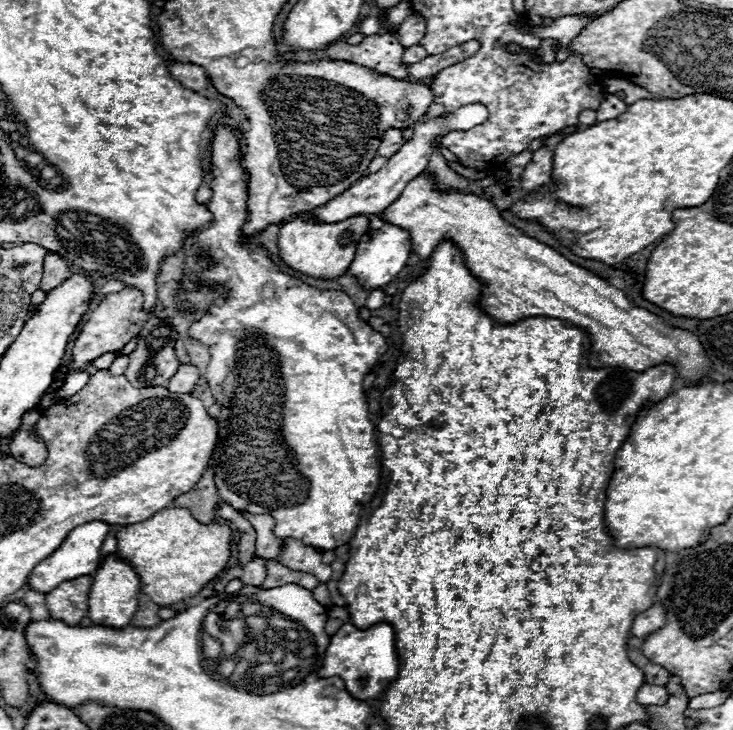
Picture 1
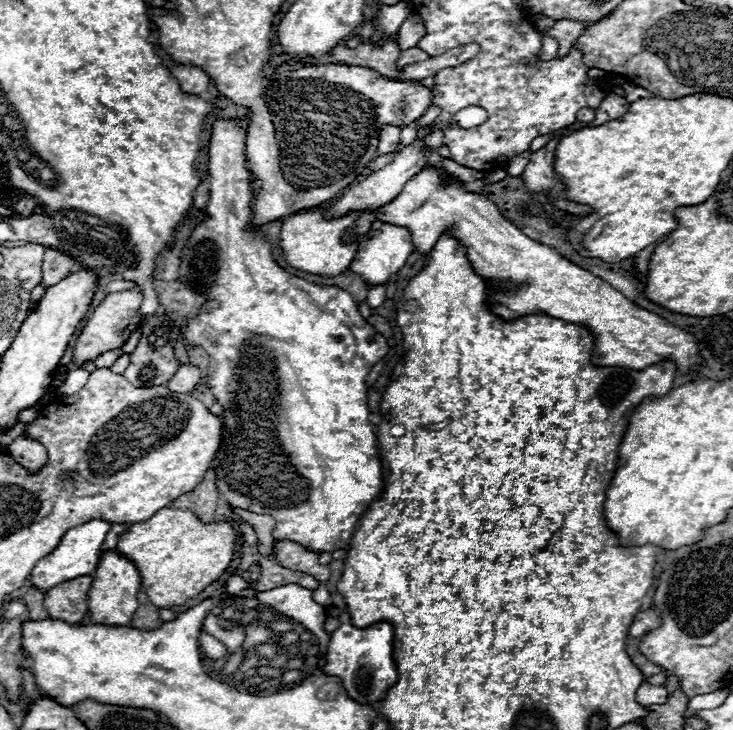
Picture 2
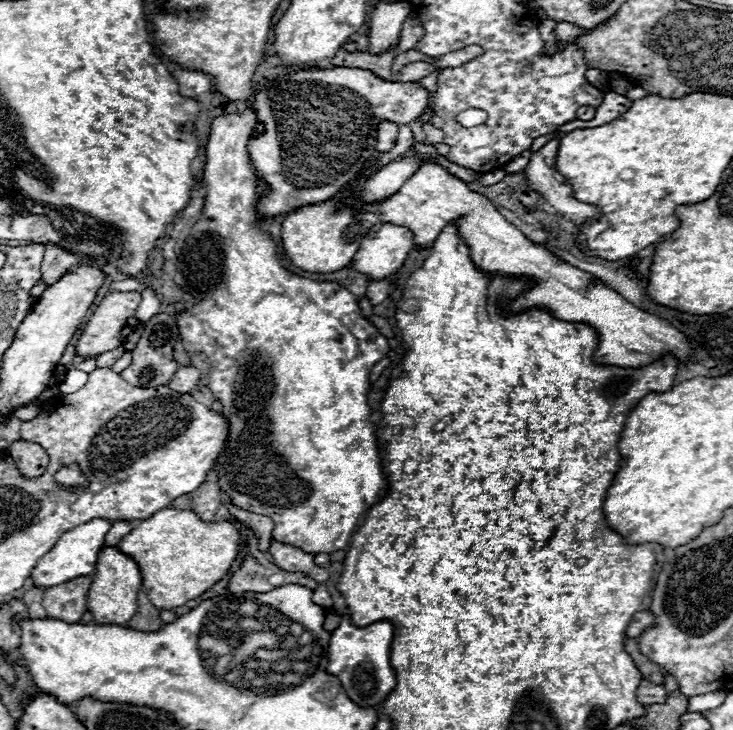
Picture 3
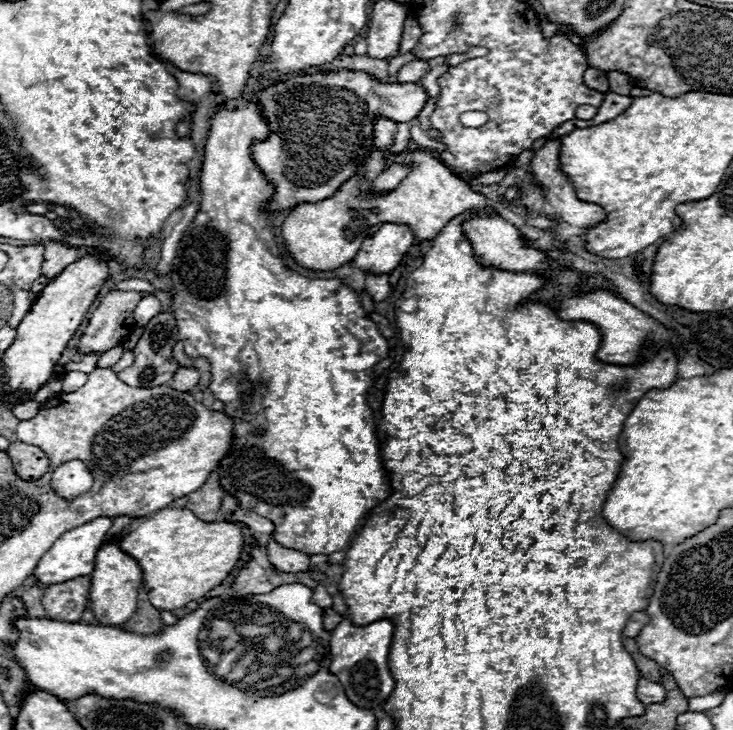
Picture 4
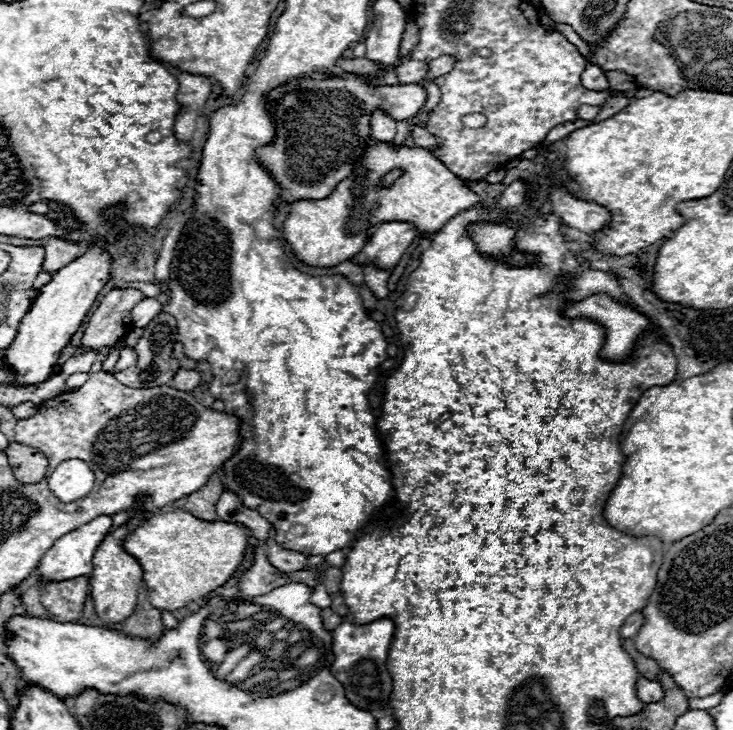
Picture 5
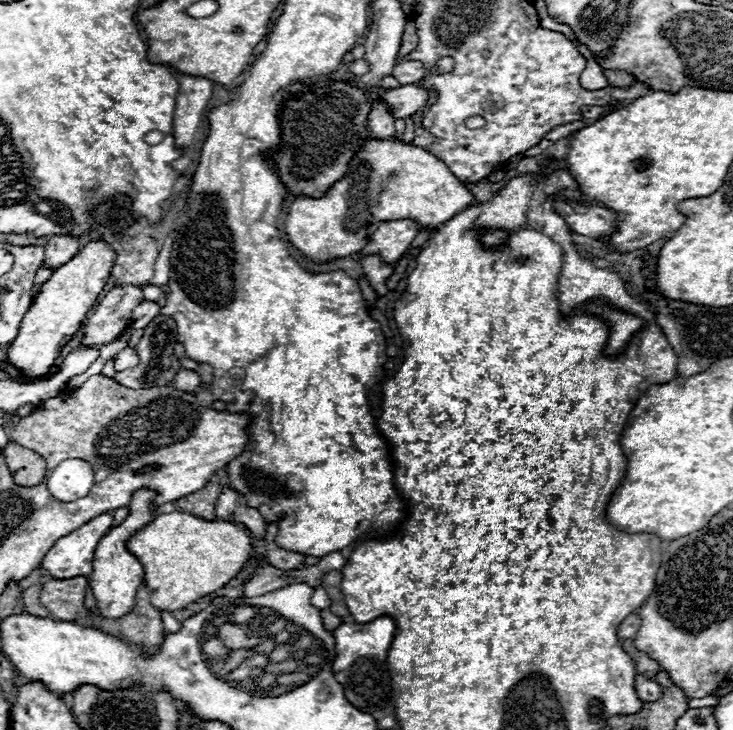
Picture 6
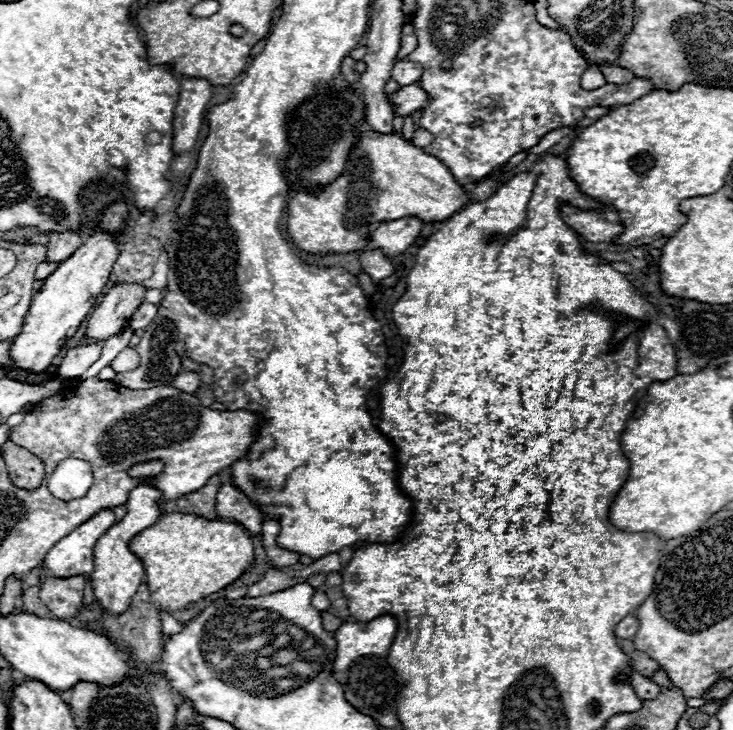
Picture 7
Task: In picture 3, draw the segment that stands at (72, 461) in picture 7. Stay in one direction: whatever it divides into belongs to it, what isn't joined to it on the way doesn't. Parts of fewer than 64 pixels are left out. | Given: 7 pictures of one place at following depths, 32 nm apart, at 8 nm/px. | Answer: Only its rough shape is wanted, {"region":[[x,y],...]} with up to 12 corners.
{"region":[[78,464],[56,472],[62,488],[88,488],[90,480]]}

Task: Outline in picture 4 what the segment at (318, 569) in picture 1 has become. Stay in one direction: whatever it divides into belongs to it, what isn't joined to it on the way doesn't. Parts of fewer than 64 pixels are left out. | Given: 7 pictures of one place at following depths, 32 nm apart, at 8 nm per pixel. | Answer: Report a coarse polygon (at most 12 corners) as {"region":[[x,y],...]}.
{"region":[[272,538],[266,548],[268,560],[278,570],[310,570],[316,580],[324,574],[312,570],[310,556],[276,544]]}

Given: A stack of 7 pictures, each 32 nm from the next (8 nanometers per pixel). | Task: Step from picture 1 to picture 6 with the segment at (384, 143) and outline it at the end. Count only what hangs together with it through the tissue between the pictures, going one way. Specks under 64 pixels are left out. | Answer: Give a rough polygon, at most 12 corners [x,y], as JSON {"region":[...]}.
{"region":[[372,100],[370,132],[396,134],[394,118],[382,100]]}

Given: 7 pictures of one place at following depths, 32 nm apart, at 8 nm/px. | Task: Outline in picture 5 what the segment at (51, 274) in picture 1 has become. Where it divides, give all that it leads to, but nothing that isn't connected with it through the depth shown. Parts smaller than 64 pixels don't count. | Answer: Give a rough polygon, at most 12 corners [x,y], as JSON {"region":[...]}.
{"region":[[50,238],[42,270],[50,274],[84,252],[84,244]]}

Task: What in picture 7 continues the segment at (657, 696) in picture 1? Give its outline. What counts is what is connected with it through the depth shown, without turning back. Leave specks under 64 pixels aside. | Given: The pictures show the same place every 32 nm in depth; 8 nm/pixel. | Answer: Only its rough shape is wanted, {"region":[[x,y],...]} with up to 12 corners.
{"region":[[638,672],[628,676],[640,700],[654,700],[660,686]]}

